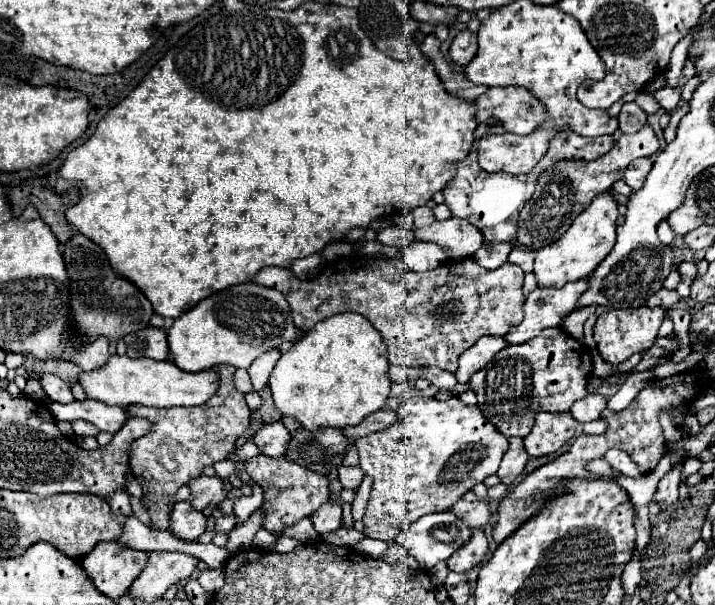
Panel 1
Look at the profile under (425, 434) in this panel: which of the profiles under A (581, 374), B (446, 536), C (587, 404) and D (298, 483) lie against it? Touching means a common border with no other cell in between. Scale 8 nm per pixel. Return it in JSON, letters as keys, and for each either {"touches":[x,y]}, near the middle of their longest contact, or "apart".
{"A":{"touches":[491,422]},"B":{"touches":[416,520]},"C":"apart","D":"apart"}

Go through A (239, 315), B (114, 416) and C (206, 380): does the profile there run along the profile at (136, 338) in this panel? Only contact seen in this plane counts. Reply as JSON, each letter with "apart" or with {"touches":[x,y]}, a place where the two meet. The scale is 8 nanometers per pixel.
{"A":{"touches":[167,343]},"B":"apart","C":{"touches":[147,357]}}

